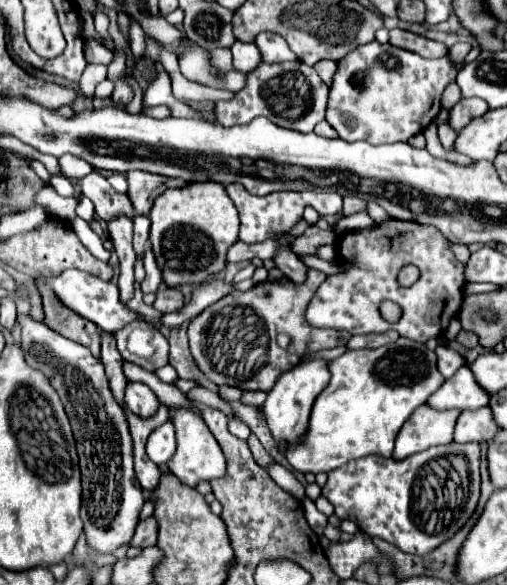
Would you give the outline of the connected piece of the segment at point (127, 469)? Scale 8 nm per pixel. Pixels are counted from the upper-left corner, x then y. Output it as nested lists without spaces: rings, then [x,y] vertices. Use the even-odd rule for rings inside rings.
[[[17,314],[17,322],[21,326],[25,360],[47,374],[71,420],[83,476],[81,520],[85,524],[83,534],[87,538],[87,546],[101,554],[113,554],[117,548],[127,546],[133,538],[139,512],[145,504],[143,488],[133,470],[131,436],[125,414],[121,406],[117,406],[113,394],[109,394],[101,360],[85,346],[67,340],[55,330],[49,330],[45,322],[37,322],[27,314]]]

